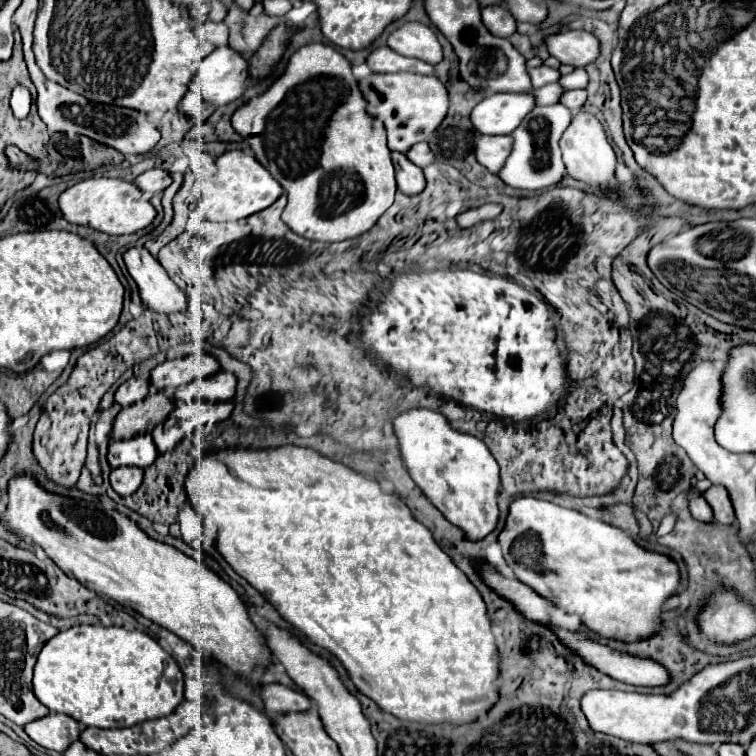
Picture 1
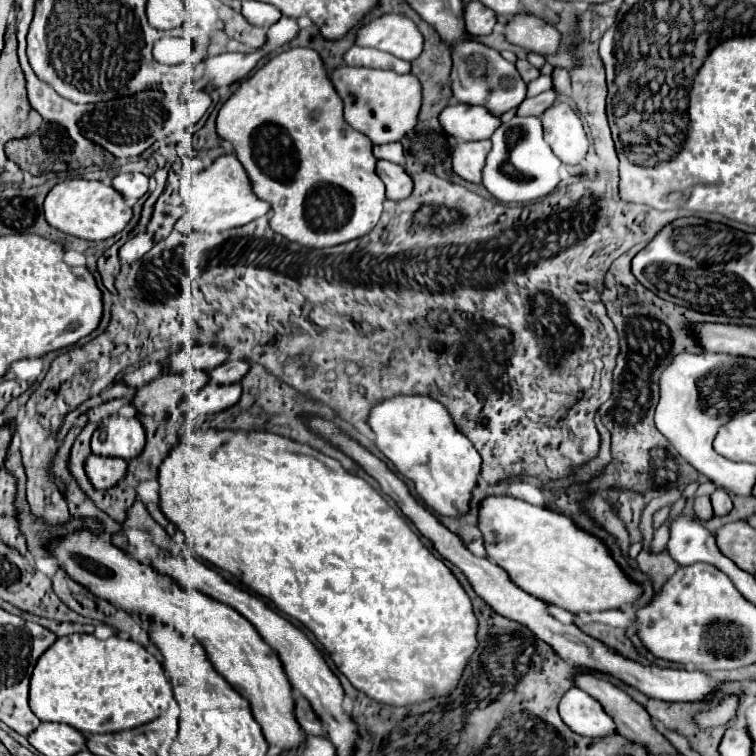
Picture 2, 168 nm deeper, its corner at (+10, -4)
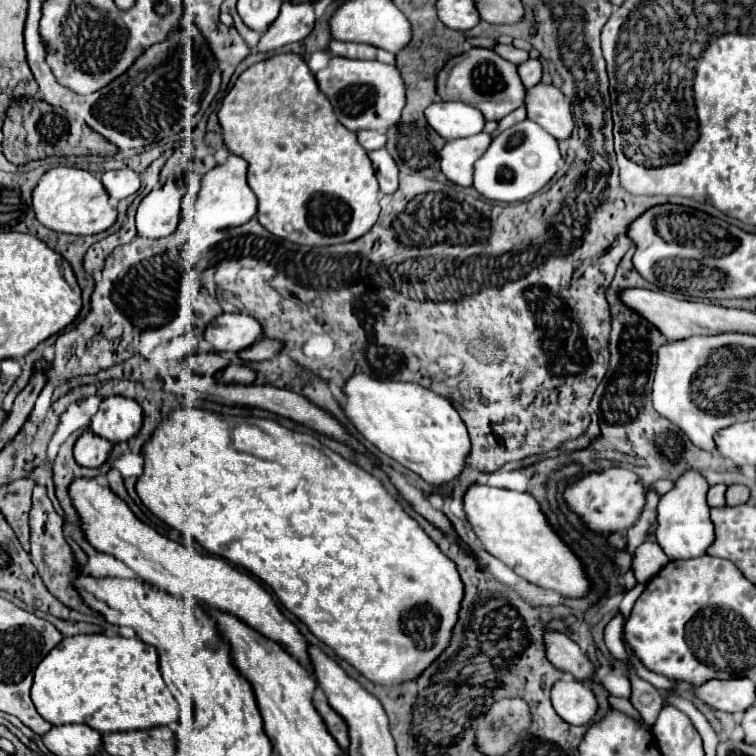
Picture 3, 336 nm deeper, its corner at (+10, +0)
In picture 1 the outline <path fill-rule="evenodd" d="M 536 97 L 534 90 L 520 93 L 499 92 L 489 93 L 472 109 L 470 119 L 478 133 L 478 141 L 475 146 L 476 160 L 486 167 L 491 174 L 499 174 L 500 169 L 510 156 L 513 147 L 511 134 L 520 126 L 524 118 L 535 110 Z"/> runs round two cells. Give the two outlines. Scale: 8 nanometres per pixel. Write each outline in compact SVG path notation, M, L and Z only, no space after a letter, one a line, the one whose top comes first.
M534 90L489 93L472 109L470 119L481 135L511 135L535 110Z
M481 135L475 146L476 160L491 174L499 174L513 147L511 135Z

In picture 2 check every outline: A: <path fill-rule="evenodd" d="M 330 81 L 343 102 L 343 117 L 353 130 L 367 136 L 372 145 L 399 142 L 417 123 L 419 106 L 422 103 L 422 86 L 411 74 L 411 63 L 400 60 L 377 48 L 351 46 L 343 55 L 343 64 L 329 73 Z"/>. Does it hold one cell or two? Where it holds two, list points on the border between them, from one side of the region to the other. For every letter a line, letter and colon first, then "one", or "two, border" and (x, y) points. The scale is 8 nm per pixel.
A: two, border (343, 63), (390, 69), (401, 74), (410, 73)

